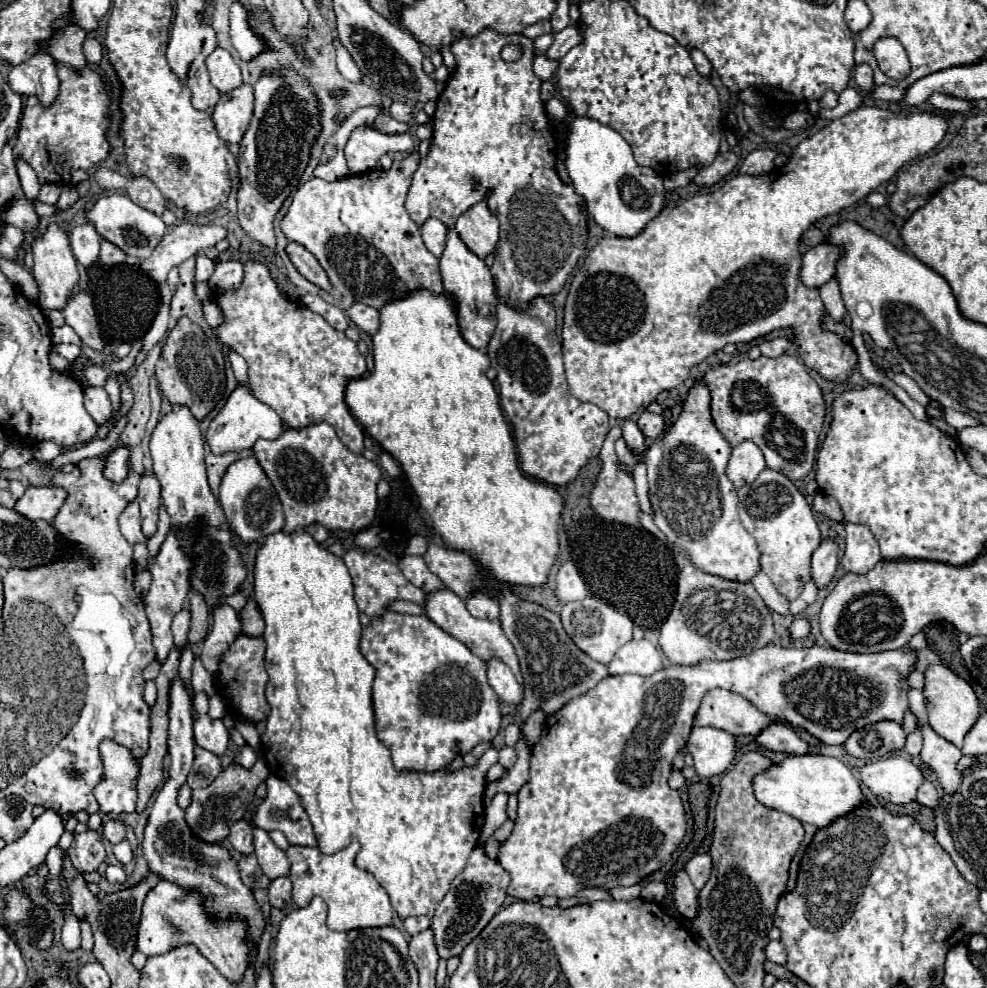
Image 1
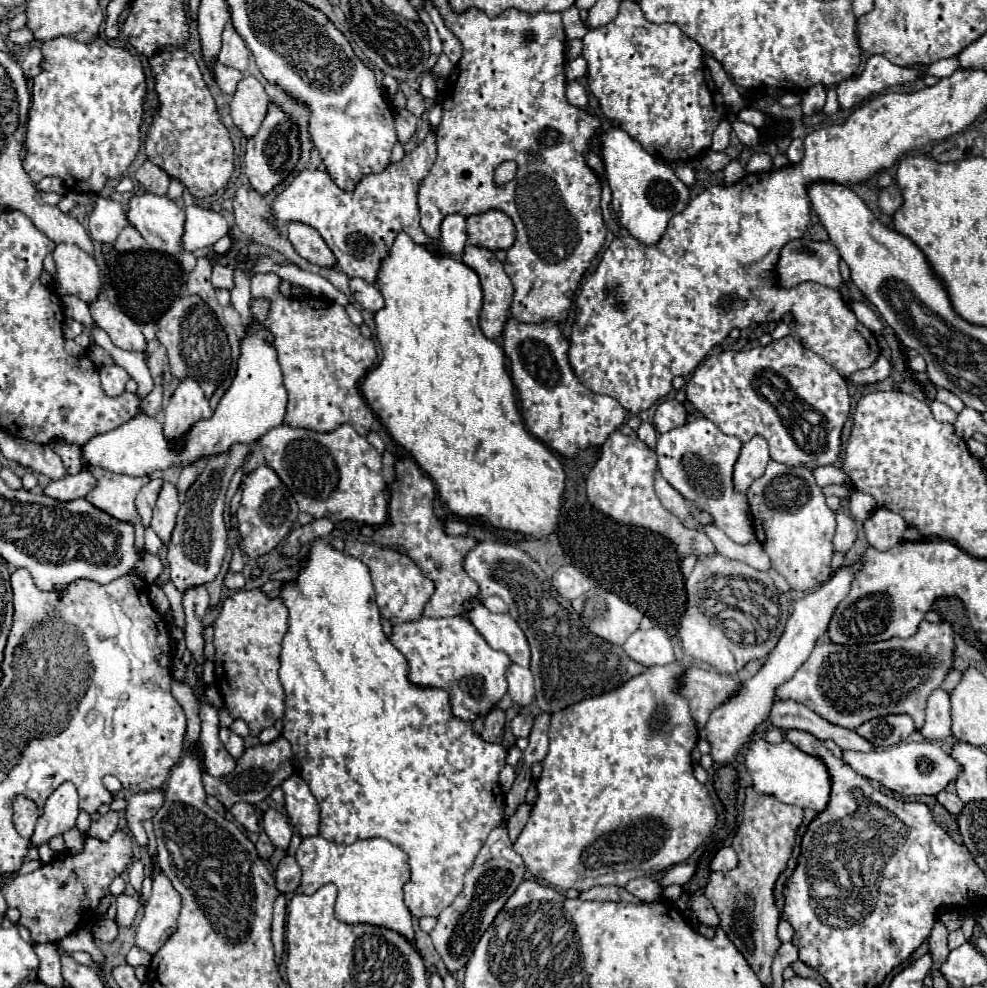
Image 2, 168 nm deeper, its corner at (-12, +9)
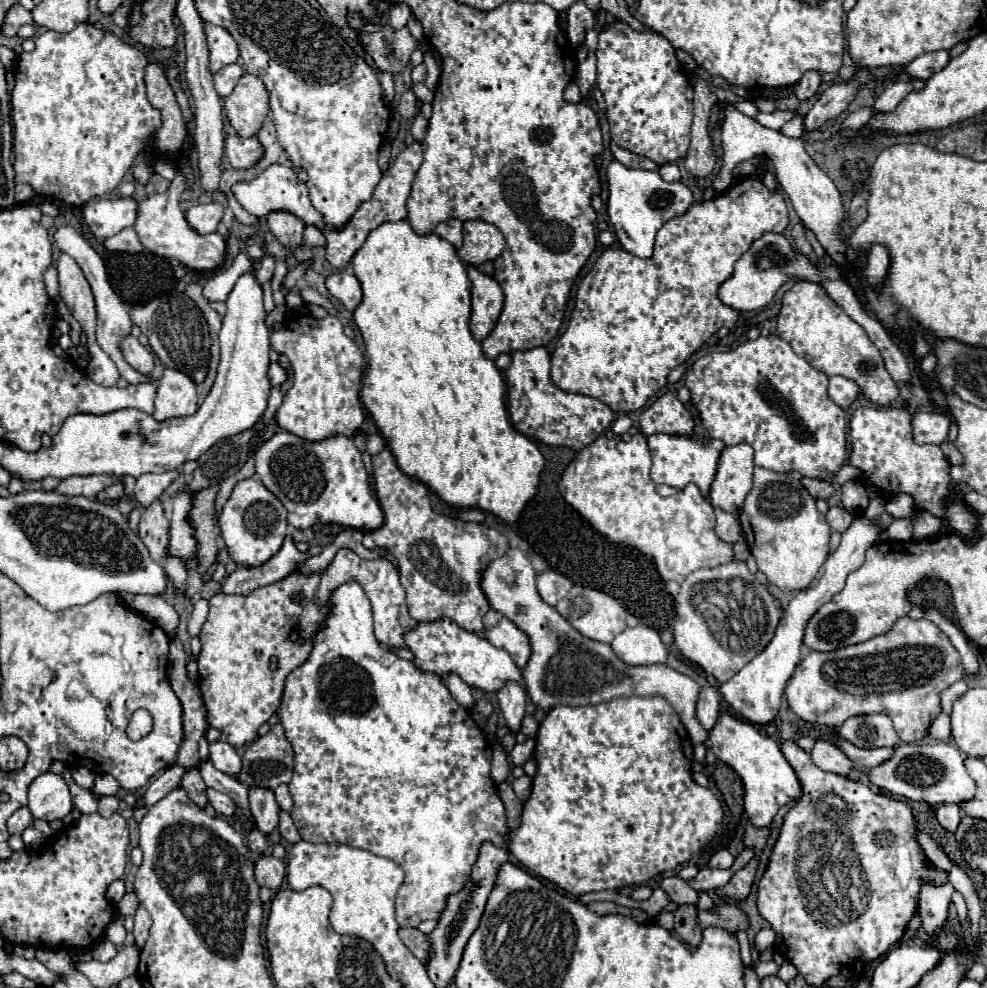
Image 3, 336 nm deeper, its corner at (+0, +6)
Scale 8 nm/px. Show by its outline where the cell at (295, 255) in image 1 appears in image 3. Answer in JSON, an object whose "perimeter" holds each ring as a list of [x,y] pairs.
{"perimeter":[[[288,212],[268,214],[268,228],[286,250],[298,250],[304,244],[306,224]]]}

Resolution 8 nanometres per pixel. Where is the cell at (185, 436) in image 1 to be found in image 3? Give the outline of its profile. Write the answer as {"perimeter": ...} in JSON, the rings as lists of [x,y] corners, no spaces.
{"perimeter":[[[166,368],[162,380],[158,382],[154,418],[162,422],[172,416],[190,416],[196,410],[198,410],[196,384],[186,374]]]}

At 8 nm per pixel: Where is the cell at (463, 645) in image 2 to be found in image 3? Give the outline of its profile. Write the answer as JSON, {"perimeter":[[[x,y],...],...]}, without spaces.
{"perimeter":[[[440,618],[434,622],[420,622],[412,630],[404,632],[404,644],[414,654],[414,660],[412,660],[414,666],[422,672],[432,672],[440,678],[448,674],[456,674],[470,688],[478,688],[484,692],[498,692],[506,680],[516,680],[518,684],[522,684],[520,668],[512,662],[508,652],[492,646],[480,634],[468,632],[456,626],[448,618]]]}

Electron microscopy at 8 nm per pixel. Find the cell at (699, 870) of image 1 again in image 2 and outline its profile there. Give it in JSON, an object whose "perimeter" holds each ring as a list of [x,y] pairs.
{"perimeter":[[[722,847],[716,857],[712,859],[710,863],[710,869],[712,871],[730,871],[738,865],[738,857],[736,857],[736,851],[732,847]]]}

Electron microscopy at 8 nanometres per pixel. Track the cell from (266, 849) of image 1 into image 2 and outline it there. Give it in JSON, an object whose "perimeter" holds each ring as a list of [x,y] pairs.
{"perimeter":[[[268,809],[264,813],[264,817],[262,817],[262,829],[272,839],[274,847],[288,849],[290,837],[292,837],[292,827],[290,827],[290,823],[288,823],[284,813],[280,813],[276,809]]]}

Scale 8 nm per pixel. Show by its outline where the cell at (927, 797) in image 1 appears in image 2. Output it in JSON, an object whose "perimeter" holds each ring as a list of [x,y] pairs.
{"perimeter":[[[942,791],[940,795],[936,795],[936,799],[952,813],[952,815],[960,815],[960,811],[962,811],[962,807],[964,807],[964,803],[958,799],[958,795],[956,793],[952,793],[952,791]]]}

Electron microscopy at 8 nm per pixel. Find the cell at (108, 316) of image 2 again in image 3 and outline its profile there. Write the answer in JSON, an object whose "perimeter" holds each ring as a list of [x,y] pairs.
{"perimeter":[[[128,336],[120,342],[120,352],[124,360],[140,374],[150,374],[154,368],[154,358],[148,348],[144,348],[134,336]]]}

